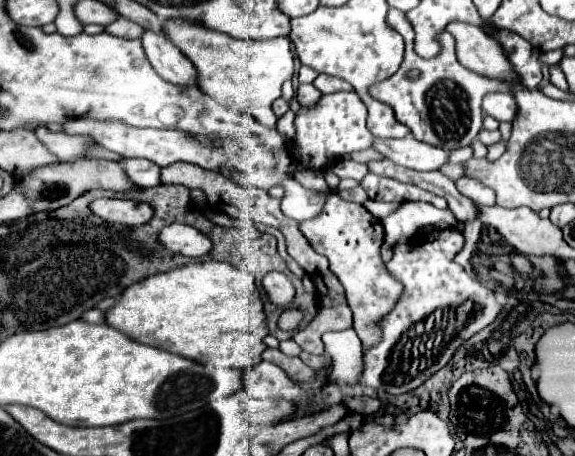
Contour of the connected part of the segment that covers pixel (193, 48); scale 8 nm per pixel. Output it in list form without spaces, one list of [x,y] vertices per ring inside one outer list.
[[[168,19],[162,27],[166,37],[194,63],[198,71],[196,83],[204,93],[236,113],[250,113],[262,125],[276,127],[276,115],[268,115],[268,111],[272,111],[272,101],[282,95],[282,83],[294,74],[294,55],[288,37],[242,41],[210,31],[202,23],[190,23],[188,19]]]

